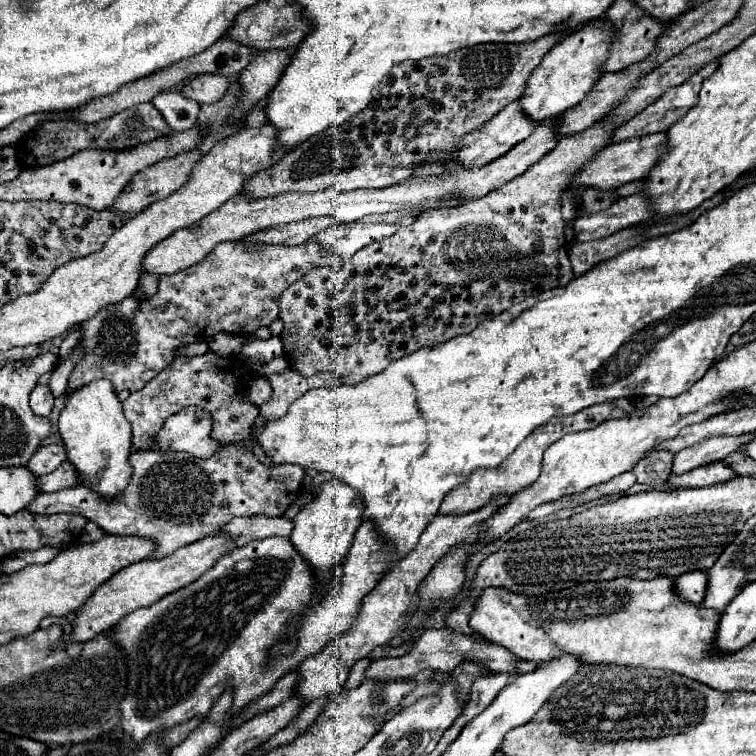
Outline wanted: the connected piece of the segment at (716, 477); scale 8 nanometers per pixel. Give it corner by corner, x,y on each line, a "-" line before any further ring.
715,461
715,463
707,463
703,467
695,467
681,475
671,473
667,483
675,485
675,487
707,487
707,485
729,481
733,477
737,477
735,471
731,471
723,461

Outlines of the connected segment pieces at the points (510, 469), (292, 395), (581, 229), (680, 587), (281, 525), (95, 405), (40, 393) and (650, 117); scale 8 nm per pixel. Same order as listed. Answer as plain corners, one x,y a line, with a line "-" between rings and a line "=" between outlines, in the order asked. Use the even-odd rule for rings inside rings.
605,401
593,407
587,407
587,411
579,411
571,417
555,417
549,419
545,425
539,425
499,467
495,469
477,469
469,475
467,481
463,481
461,485
457,485
453,491
447,493
447,497
443,499
441,507
439,507
439,515
465,515
471,513
475,509
479,509
479,505
485,505
489,499
493,499
495,495
507,495
507,493
519,493
521,489
525,489
527,485
531,485
539,473
541,473
541,457
543,451
555,443
557,439
561,439
567,433
577,433
577,431
585,431
585,429
593,429
599,423
603,423
605,419
609,419
613,413
613,401
=
287,369
287,371
279,373
279,375
271,375
267,379
269,379
271,387
273,387
273,395
271,395
271,399
267,403
263,403
259,407
259,413
265,419
279,419
279,415
287,413
287,407
293,401
297,401
301,395
305,395
311,389
341,383
337,379
337,375
331,375
331,373
319,373
319,375
313,375
313,377
301,377
293,369
=
641,193
617,199
605,211
583,213
579,219
575,219
575,241
605,239
647,217
649,217
649,201
=
691,571
675,577
673,585
675,595
697,607
705,601
705,589
707,589
707,571
=
267,517
231,519
231,523
223,525
217,533
231,535
231,539
235,539
233,541
235,547
243,547
249,541
265,539
265,537
271,537
271,535
289,537
291,535
291,527
293,527
293,521
289,521
285,517
275,517
275,519
267,519
=
99,379
95,383
89,383
87,387
81,387
77,393
71,393
67,397
65,409
61,411
57,427
59,427
59,433
63,437
67,461
75,467
75,473
79,477
79,485
89,487
91,491
95,491
103,499
119,497
125,491
125,487
129,485
131,471
133,471
129,461
127,461
131,455
131,427
123,415
117,393
111,391
111,383
107,383
107,379
=
35,385
35,389
31,391
29,403
31,403
31,409
35,411
35,415
47,417
53,409
53,395
51,395
49,385
=
677,87
671,89
671,91
667,91
659,101
651,103
645,111
641,111
639,115
635,115
623,127
615,129
615,133
611,137
611,143
619,143
619,141
625,141
625,139
645,137
645,135
651,135
651,133
665,131
667,125
671,125
671,123
675,123
677,119
683,117
681,109
687,109
687,107
675,107
673,105
675,95
677,95
-
667,113
669,113
669,121
667,121

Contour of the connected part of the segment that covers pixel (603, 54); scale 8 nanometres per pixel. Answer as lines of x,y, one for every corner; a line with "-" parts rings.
603,19
589,23
579,31
567,33
529,75
525,91
519,97
521,111
533,121
543,121
579,103
601,77
599,67
603,65
603,59
607,59
607,51
611,47
613,37
615,33
613,33
611,23

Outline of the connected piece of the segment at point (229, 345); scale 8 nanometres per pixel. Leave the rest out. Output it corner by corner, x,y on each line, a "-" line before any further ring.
218,333
208,341
209,350
223,355
223,357
231,357
237,355
243,346
244,336
233,335
233,333

